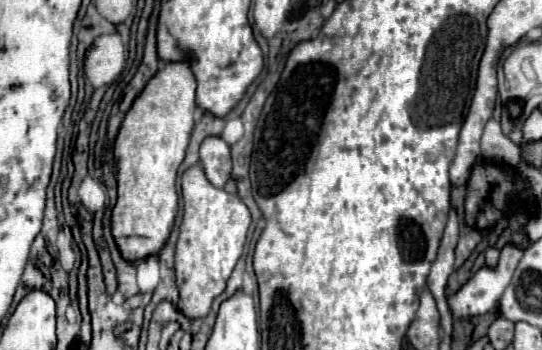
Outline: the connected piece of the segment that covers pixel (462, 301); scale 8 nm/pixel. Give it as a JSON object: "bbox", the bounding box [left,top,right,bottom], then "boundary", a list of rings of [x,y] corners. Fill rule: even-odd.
{"bbox":[447,244,523,318],"boundary":[[[505,244],[503,250],[501,250],[501,256],[499,256],[499,262],[495,268],[489,268],[489,266],[483,266],[481,270],[477,270],[453,296],[447,296],[447,304],[449,304],[449,310],[453,314],[453,318],[467,318],[467,316],[481,316],[481,314],[487,314],[491,312],[501,294],[505,292],[505,288],[509,286],[511,278],[513,278],[513,272],[523,256],[523,248],[515,246],[515,244]]]}

